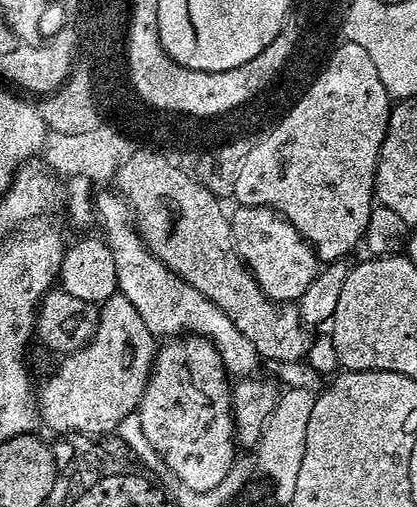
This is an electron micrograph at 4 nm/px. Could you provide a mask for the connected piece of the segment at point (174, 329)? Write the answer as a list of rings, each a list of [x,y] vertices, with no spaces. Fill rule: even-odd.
[[[113,191],[98,194],[94,200],[94,210],[102,224],[103,237],[114,258],[114,270],[117,291],[138,308],[138,316],[146,320],[146,328],[164,340],[177,336],[195,335],[197,338],[209,338],[218,348],[224,361],[224,369],[232,376],[252,376],[257,373],[256,365],[262,362],[260,353],[234,328],[230,316],[222,312],[198,288],[194,288],[184,278],[179,278],[162,260],[158,260],[144,245],[137,227],[133,224],[134,212],[131,205]]]

